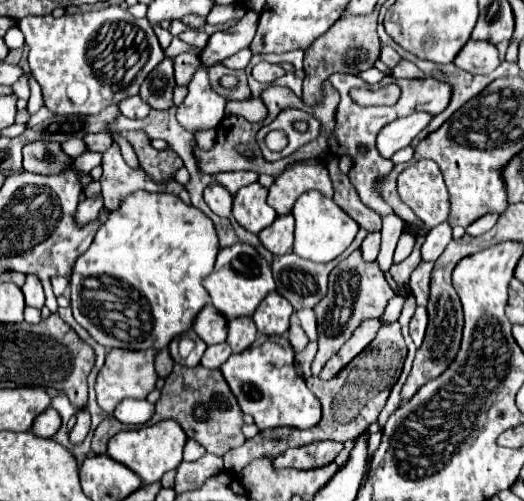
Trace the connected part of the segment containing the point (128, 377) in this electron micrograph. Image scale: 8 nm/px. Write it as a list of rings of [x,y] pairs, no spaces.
[[[121,348],[109,350],[105,358],[105,366],[101,368],[97,376],[97,384],[95,384],[99,408],[111,414],[115,406],[125,398],[133,398],[133,400],[147,398],[147,394],[155,388],[155,382],[157,382],[153,358],[155,358],[155,350],[121,350]]]

